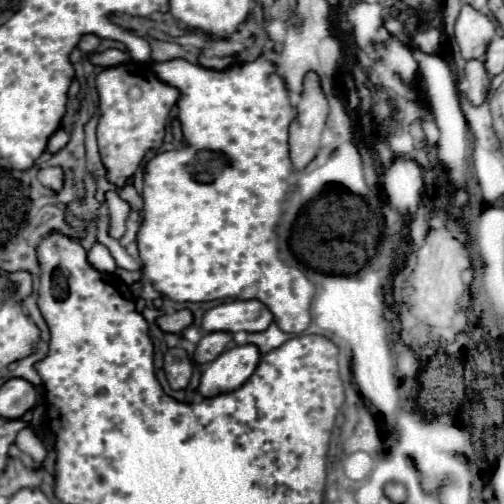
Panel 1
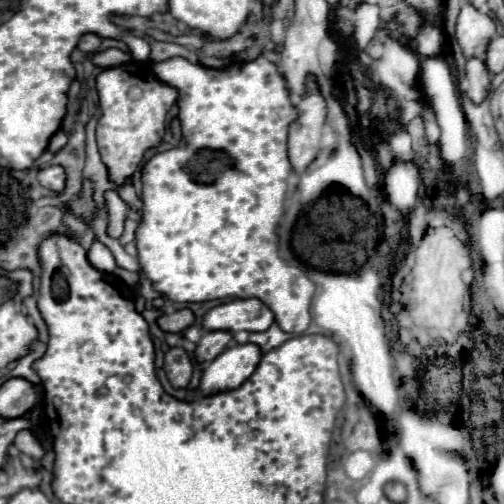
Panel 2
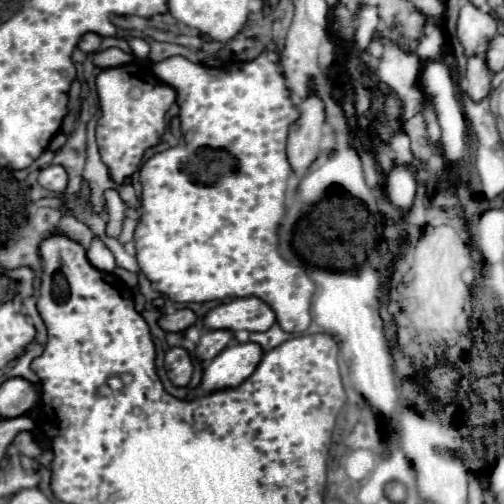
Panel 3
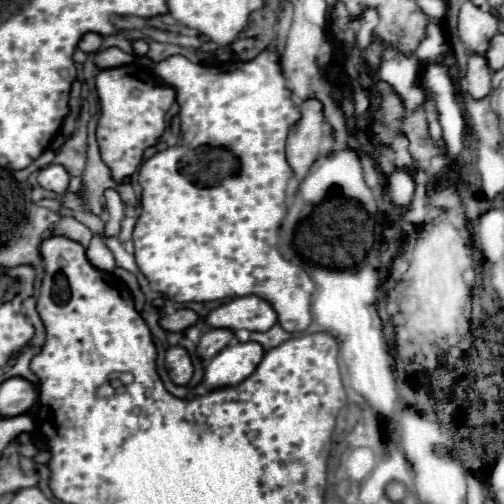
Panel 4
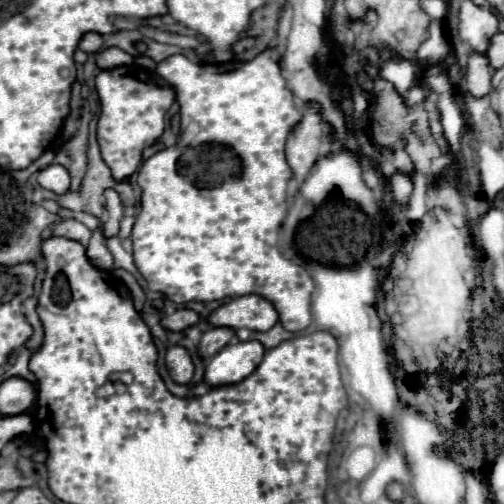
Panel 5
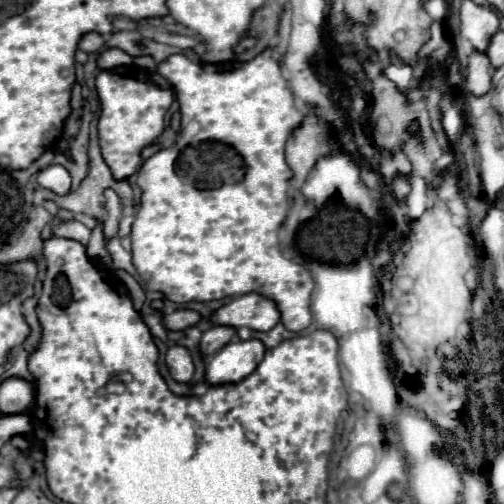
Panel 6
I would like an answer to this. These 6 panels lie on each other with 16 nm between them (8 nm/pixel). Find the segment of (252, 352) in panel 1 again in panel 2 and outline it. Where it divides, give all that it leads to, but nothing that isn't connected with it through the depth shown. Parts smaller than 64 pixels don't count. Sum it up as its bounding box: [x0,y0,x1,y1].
[200,344,262,396]

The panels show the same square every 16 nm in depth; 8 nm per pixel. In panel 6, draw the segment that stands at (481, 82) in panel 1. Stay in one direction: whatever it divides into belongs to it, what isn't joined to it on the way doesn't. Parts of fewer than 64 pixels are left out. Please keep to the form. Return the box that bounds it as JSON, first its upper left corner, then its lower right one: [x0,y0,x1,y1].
[466,52,494,96]

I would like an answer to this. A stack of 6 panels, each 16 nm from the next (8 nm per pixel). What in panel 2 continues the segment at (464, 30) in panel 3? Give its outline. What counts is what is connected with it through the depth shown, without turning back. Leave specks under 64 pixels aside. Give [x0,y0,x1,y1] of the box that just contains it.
[456,4,496,58]

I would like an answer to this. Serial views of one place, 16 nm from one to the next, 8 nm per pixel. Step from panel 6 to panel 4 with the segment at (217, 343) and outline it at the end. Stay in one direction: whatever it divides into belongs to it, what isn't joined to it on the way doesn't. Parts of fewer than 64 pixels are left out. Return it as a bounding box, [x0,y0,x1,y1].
[198,328,234,360]

